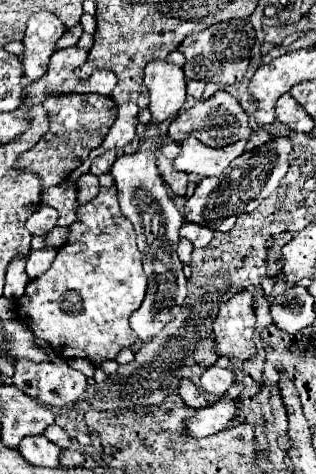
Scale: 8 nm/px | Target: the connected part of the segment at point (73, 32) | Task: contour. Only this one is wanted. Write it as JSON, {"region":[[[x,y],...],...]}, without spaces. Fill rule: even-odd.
{"region":[[[78,24],[78,26],[70,28],[70,30],[68,30],[60,40],[58,40],[56,50],[76,46],[76,44],[78,44],[78,40],[80,40],[80,36],[82,36],[82,32],[84,32],[84,30],[82,30],[82,24]]]}

